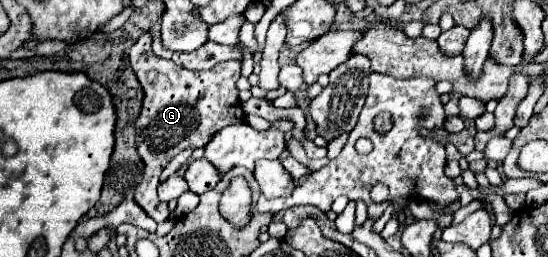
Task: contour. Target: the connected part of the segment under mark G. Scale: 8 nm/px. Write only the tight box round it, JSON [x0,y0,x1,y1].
[130,33,246,223]

